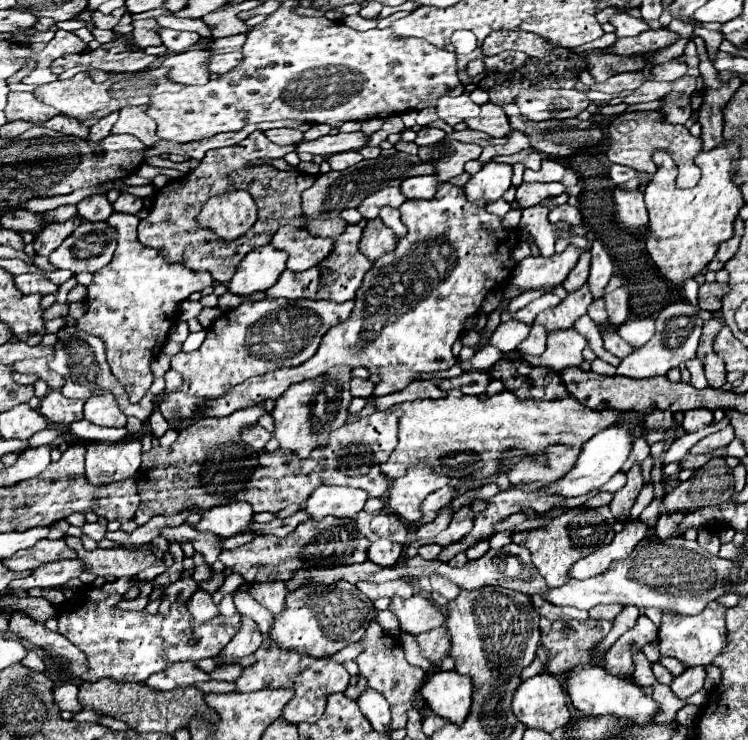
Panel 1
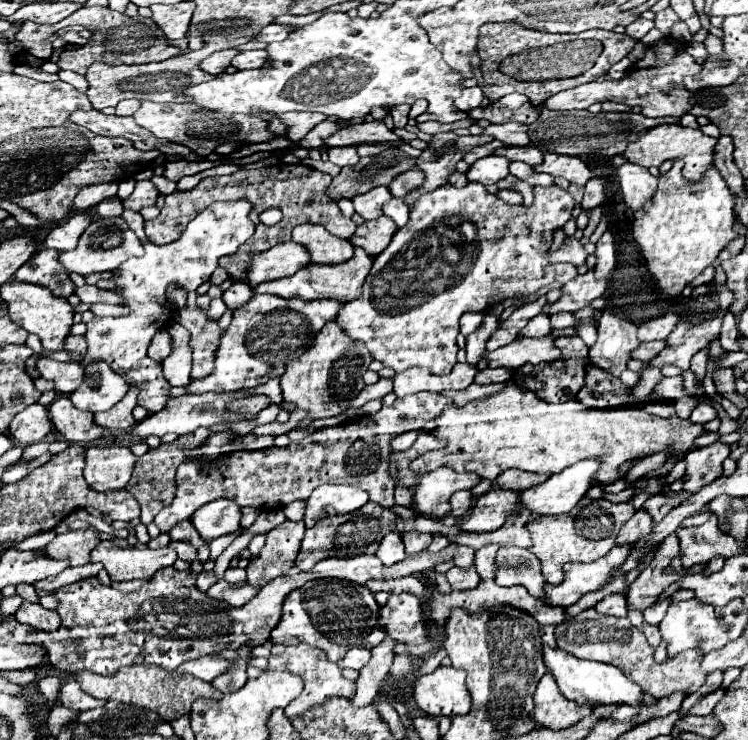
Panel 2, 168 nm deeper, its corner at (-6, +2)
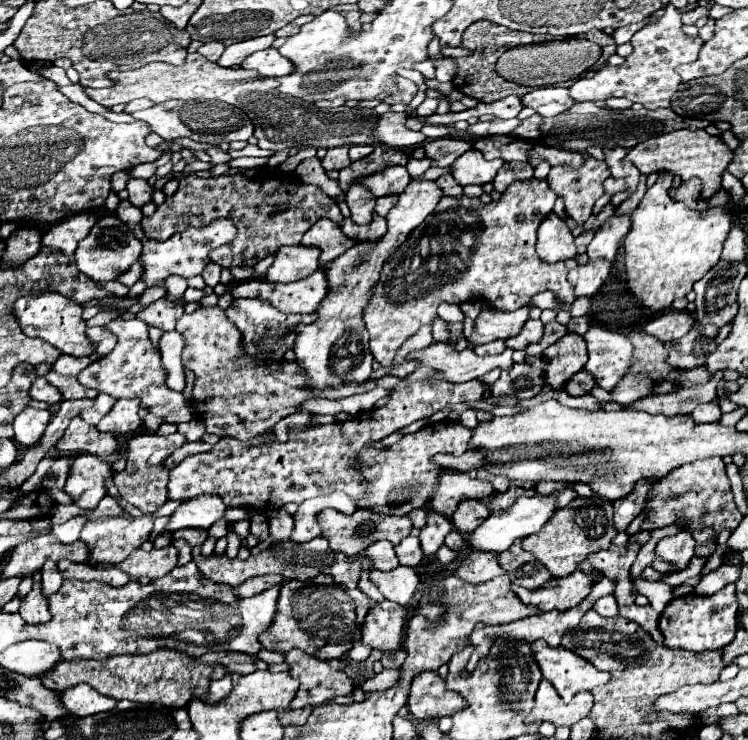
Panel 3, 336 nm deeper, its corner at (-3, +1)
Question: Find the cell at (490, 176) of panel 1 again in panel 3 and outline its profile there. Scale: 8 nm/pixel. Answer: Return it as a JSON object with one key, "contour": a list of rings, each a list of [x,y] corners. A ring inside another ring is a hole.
{"contour":[[[468,150],[468,154],[462,154],[452,164],[452,176],[460,186],[466,184],[486,184],[492,182],[498,168],[502,166],[502,160],[486,160],[478,150]]]}

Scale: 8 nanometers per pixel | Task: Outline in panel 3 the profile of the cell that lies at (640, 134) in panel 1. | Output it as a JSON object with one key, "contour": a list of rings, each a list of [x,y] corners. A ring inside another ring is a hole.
{"contour":[[[676,130],[638,144],[630,150],[626,160],[630,160],[642,174],[670,172],[678,174],[684,182],[696,176],[702,180],[702,198],[708,200],[720,190],[720,180],[728,168],[728,162],[732,160],[732,150],[722,142],[720,136],[710,136],[706,130]]]}

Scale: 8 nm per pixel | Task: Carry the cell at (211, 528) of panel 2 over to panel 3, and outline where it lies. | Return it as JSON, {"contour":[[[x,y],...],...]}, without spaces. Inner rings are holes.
{"contour":[[[200,494],[200,498],[190,498],[182,502],[164,526],[166,532],[176,532],[180,528],[210,528],[218,518],[224,516],[224,502],[212,494]]]}

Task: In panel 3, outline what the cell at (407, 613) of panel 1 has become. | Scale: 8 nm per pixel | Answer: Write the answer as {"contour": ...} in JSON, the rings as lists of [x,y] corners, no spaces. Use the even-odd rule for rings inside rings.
{"contour":[[[390,600],[376,602],[366,614],[362,626],[362,642],[372,650],[398,650],[402,648],[402,630],[404,630],[406,610],[402,606],[392,608]]]}

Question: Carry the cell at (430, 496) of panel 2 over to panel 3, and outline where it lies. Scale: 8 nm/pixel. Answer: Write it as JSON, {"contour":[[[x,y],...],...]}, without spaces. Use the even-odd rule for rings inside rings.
{"contour":[[[446,472],[440,478],[438,492],[434,500],[430,502],[430,510],[444,514],[446,518],[452,518],[456,512],[456,506],[468,498],[472,500],[484,500],[496,494],[496,488],[490,482],[482,482],[478,478],[470,478],[462,472]]]}

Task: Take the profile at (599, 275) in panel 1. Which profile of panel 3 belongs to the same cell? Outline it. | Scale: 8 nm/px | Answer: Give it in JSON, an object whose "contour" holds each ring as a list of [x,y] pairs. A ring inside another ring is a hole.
{"contour":[[[612,216],[608,218],[594,234],[592,242],[588,244],[588,258],[590,260],[598,260],[598,258],[606,258],[606,260],[614,260],[622,238],[628,234],[630,230],[630,216]]]}

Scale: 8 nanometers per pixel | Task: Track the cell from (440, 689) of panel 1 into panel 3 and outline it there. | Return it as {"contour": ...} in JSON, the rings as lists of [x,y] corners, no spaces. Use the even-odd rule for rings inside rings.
{"contour":[[[420,672],[412,680],[408,710],[416,720],[454,716],[464,708],[464,698],[460,698],[458,692],[446,690],[444,680],[436,672]]]}

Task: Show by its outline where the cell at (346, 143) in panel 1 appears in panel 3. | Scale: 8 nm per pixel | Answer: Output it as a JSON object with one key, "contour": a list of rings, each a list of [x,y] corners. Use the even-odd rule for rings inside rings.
{"contour":[[[386,112],[376,126],[376,138],[380,138],[382,144],[394,146],[394,148],[422,146],[426,142],[426,136],[422,132],[410,130],[406,126],[408,118],[410,118],[410,112]]]}

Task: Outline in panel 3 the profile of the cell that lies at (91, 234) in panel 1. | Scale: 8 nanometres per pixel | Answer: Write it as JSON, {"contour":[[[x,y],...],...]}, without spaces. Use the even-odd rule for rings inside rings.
{"contour":[[[110,214],[96,222],[90,234],[80,242],[74,258],[80,272],[88,274],[96,282],[108,282],[108,280],[118,280],[124,272],[128,272],[130,266],[138,260],[140,252],[142,252],[142,242],[132,234],[132,230],[124,222],[120,222],[120,218]]]}

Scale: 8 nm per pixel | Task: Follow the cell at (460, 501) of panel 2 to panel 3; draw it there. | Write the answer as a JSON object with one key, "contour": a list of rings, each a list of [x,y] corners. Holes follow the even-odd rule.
{"contour":[[[466,500],[466,502],[460,502],[458,510],[454,512],[452,524],[456,526],[456,530],[470,534],[472,530],[476,530],[476,526],[480,526],[488,518],[488,514],[490,514],[490,510],[484,502]]]}

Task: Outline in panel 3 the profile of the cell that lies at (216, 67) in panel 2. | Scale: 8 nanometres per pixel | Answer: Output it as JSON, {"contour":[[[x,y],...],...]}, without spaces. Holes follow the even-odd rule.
{"contour":[[[270,34],[270,36],[260,36],[260,38],[254,38],[254,40],[244,40],[244,42],[232,44],[232,46],[226,48],[226,52],[218,60],[218,64],[220,66],[238,66],[240,62],[244,62],[244,58],[248,54],[254,54],[254,52],[264,50],[264,48],[272,48],[274,40],[276,40],[276,36]]]}

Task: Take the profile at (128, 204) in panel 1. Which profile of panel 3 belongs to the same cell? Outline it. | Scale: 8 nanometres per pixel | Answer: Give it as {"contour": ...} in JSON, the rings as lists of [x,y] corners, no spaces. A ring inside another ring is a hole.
{"contour":[[[132,178],[128,180],[128,186],[126,190],[130,192],[130,202],[136,206],[136,208],[142,208],[144,204],[148,204],[152,200],[152,186],[146,182],[146,180],[140,180],[140,178]]]}

